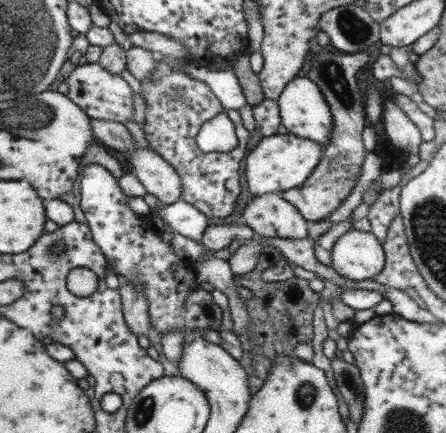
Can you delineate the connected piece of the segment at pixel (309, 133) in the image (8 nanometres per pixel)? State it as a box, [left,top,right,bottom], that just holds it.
[277,76,333,149]

